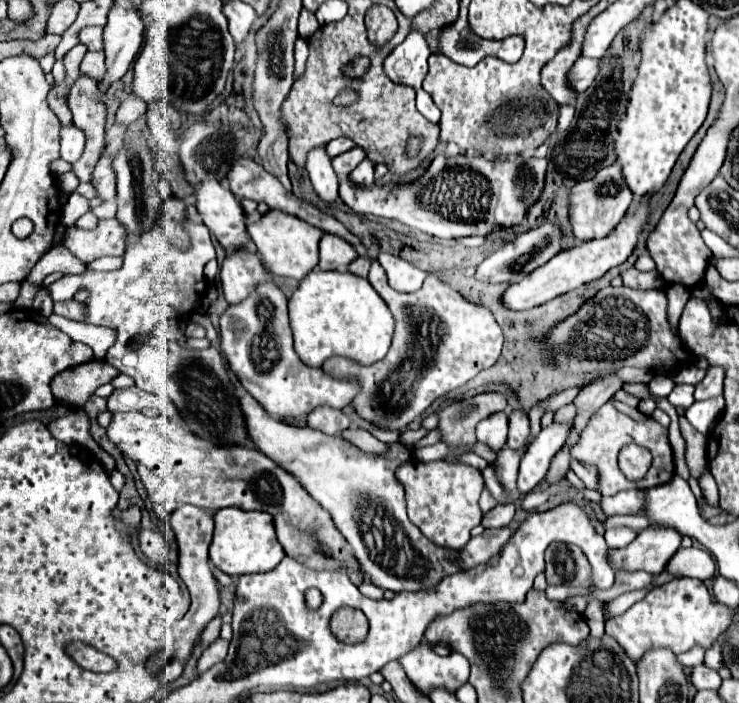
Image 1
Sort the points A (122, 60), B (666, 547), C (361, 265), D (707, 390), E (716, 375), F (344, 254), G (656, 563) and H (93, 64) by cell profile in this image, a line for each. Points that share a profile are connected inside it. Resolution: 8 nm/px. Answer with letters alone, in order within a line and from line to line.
A
B G
C
D E
F
H

